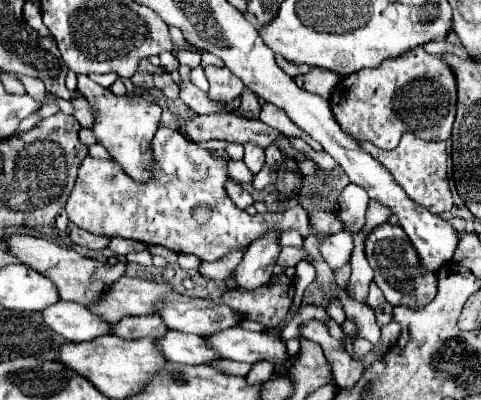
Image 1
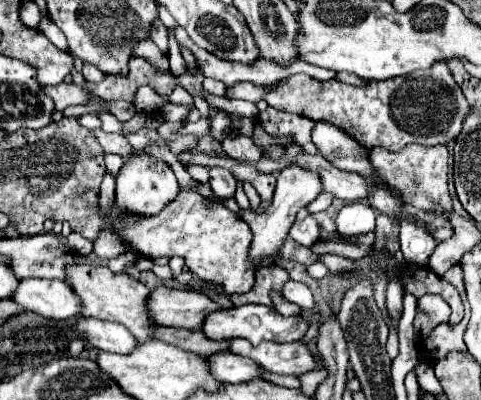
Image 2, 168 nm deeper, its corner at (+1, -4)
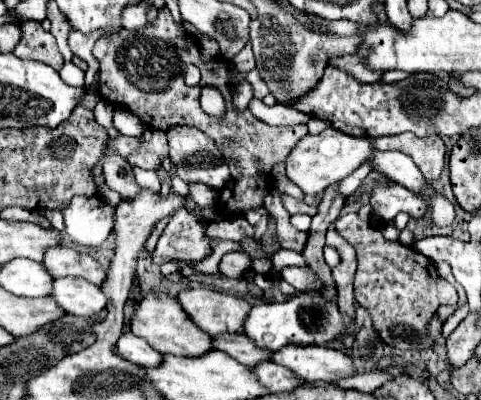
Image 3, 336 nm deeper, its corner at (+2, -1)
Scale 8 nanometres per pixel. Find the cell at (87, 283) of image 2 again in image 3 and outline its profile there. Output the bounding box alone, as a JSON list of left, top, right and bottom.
[130,292,214,358]

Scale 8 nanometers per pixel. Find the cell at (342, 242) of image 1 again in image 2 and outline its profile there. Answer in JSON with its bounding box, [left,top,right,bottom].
[289,217,321,245]

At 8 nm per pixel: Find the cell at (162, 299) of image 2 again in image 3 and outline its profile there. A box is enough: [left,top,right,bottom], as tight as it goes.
[178,288,250,336]

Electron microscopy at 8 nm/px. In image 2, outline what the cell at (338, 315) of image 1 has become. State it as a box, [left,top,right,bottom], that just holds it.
[283,281,317,311]

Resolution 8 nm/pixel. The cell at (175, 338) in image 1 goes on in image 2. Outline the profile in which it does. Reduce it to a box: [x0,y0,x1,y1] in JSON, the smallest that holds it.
[205,353,261,383]

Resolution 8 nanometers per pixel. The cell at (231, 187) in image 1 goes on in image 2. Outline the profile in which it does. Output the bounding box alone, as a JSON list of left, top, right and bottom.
[209,169,237,199]

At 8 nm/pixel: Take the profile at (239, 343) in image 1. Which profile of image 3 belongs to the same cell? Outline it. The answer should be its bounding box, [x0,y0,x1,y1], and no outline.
[272,346,356,382]

